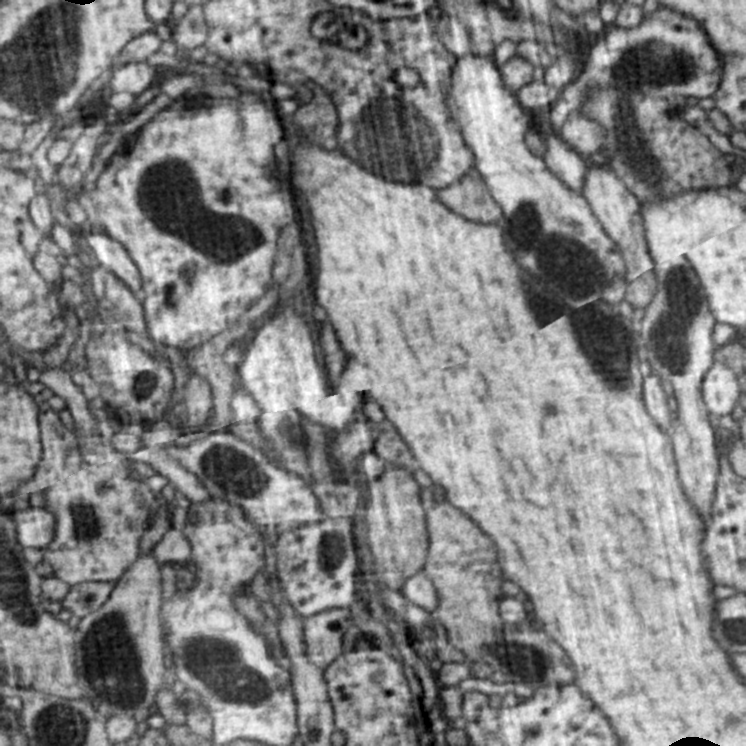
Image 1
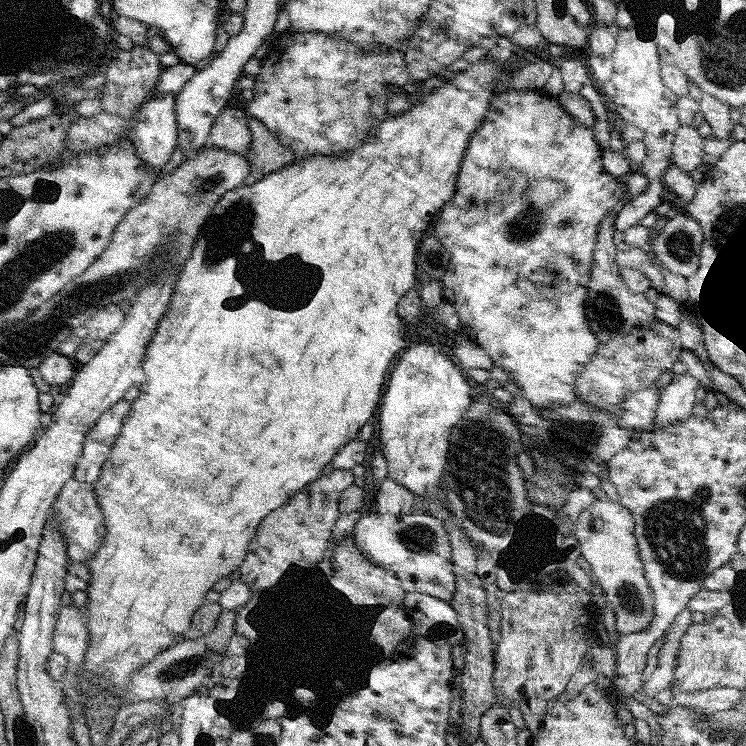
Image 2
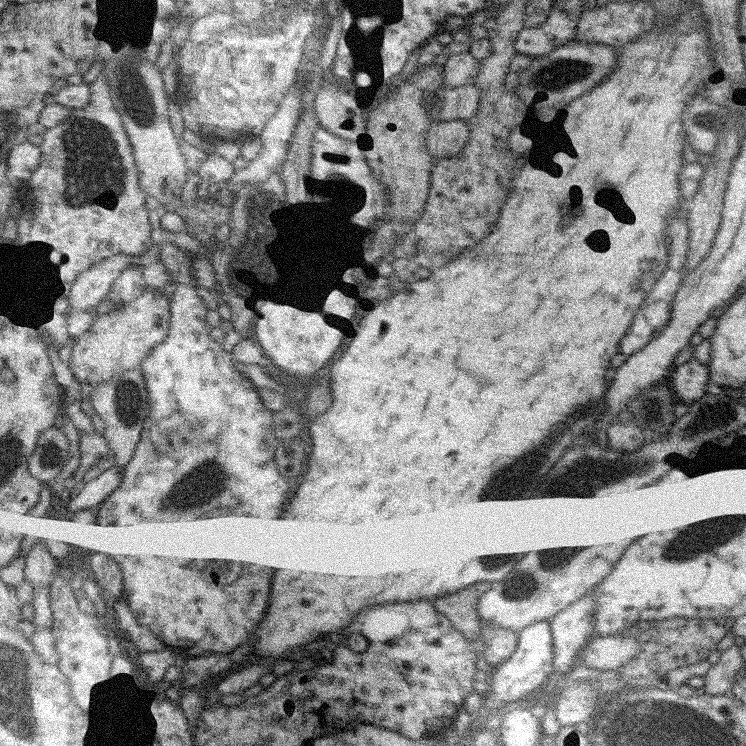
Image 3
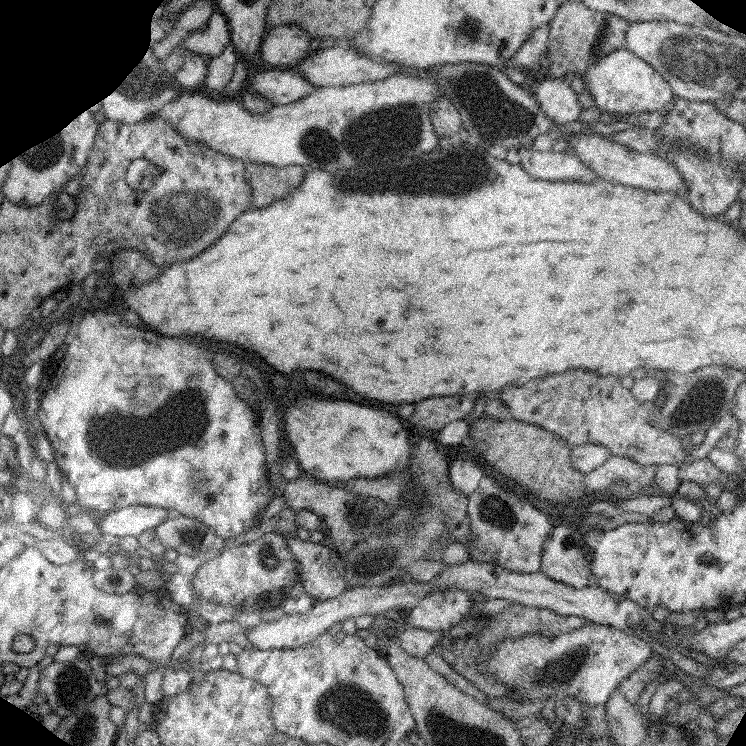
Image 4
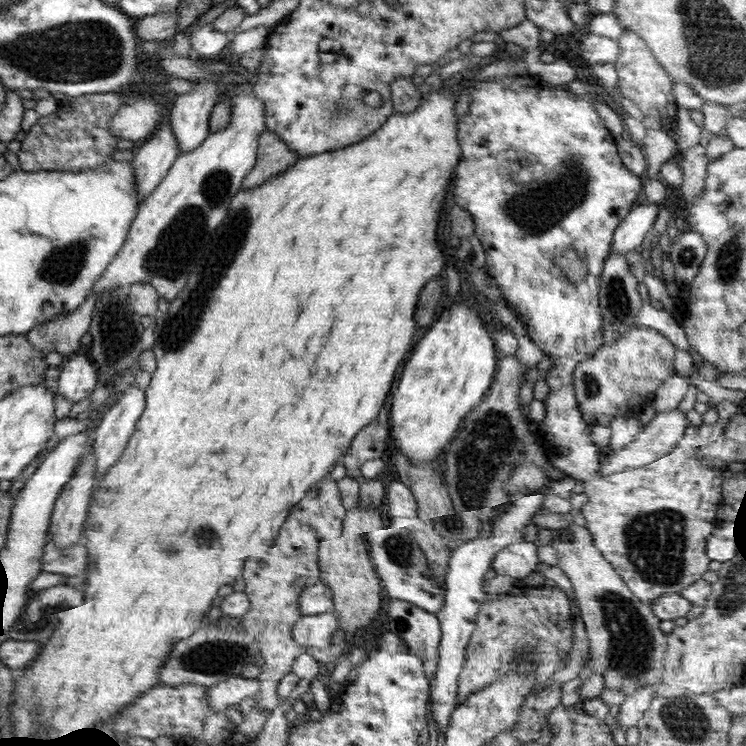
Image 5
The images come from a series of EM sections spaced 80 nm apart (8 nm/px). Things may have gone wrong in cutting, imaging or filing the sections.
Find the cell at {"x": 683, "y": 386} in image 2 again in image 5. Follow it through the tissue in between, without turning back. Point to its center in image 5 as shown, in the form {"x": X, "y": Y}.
{"x": 665, "y": 431}

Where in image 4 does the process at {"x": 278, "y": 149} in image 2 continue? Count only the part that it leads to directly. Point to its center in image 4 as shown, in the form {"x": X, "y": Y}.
{"x": 269, "y": 183}

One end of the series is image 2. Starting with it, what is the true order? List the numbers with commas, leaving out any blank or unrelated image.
2, 3, 5, 4, 1

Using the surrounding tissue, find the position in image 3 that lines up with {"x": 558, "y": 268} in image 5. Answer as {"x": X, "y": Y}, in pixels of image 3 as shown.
{"x": 192, "y": 426}

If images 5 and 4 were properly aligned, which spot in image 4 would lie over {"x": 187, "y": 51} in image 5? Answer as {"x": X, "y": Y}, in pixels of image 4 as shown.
{"x": 207, "y": 48}

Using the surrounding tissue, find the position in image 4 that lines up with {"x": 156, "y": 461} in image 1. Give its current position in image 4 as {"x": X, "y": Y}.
{"x": 331, "y": 619}

